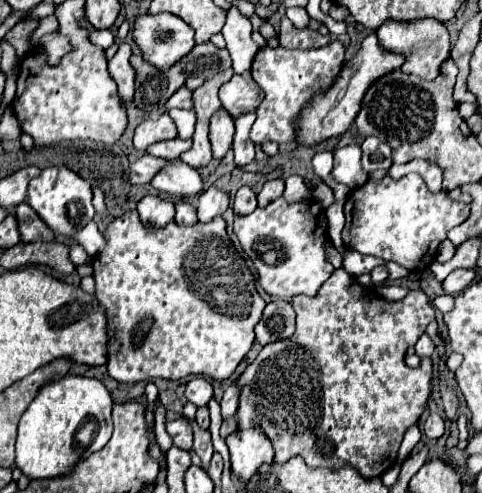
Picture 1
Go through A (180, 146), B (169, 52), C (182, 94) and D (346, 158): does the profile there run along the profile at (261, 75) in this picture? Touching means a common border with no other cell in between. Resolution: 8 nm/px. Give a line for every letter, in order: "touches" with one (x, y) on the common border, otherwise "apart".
A: apart
B: apart
C: apart
D: apart

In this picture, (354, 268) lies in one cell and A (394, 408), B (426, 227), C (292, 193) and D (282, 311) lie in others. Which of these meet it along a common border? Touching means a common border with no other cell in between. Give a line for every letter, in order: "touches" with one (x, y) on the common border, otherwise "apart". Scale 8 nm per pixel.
A: touches (349, 273)
B: touches (365, 254)
C: apart
D: apart

